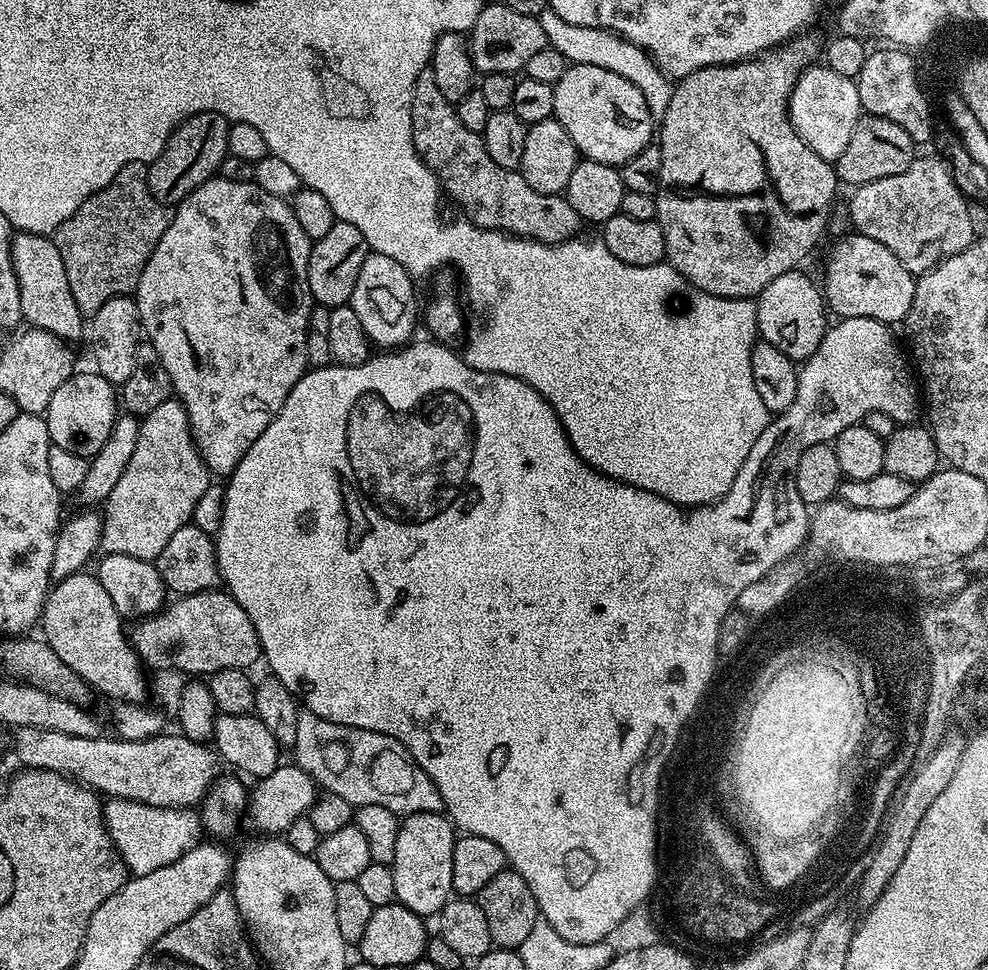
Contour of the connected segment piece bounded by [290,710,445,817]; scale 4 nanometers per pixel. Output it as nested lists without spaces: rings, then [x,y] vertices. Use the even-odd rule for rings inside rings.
[[[300,710],[297,734],[290,752],[296,755],[293,756],[294,763],[306,770],[306,774],[310,774],[323,791],[338,794],[338,798],[346,798],[346,802],[353,806],[386,806],[386,810],[401,817],[413,816],[415,812],[445,811],[438,786],[434,786],[426,770],[414,762],[406,746],[392,736],[342,726],[326,718],[318,718],[318,714],[313,712]]]

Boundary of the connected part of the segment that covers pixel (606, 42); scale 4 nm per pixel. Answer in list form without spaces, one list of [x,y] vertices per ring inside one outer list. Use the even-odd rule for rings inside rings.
[[[550,7],[544,11],[542,23],[549,45],[559,50],[568,59],[569,65],[602,66],[602,70],[610,70],[610,74],[618,74],[626,78],[626,82],[634,82],[634,86],[642,90],[642,98],[646,98],[646,106],[652,111],[653,117],[664,117],[666,106],[670,106],[674,84],[660,71],[644,49],[634,46],[628,40],[615,36],[604,28],[570,26],[570,22],[562,22],[562,18],[558,18],[558,14],[554,14],[554,10]]]

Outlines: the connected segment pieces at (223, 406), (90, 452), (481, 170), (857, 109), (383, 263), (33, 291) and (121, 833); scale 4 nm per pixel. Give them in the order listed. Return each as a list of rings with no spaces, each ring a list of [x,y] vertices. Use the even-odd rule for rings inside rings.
[[[213,178],[195,188],[189,196],[175,205],[166,234],[162,234],[158,246],[154,246],[154,254],[150,254],[142,270],[142,278],[134,293],[140,326],[147,343],[152,344],[154,350],[158,350],[158,358],[162,358],[162,366],[166,366],[166,374],[170,374],[175,399],[184,405],[188,424],[192,428],[192,440],[196,443],[196,449],[200,451],[209,473],[216,475],[217,472],[224,478],[236,469],[246,450],[254,446],[266,426],[270,426],[270,422],[280,413],[290,390],[294,390],[294,386],[309,367],[306,358],[306,334],[308,315],[314,307],[308,285],[308,259],[312,246],[313,241],[308,239],[302,226],[298,226],[298,218],[294,218],[294,210],[287,199],[266,193],[255,182],[247,184]]]
[[[77,371],[58,390],[54,390],[54,398],[50,398],[48,411],[43,418],[48,423],[48,433],[53,444],[62,446],[62,450],[74,450],[74,454],[93,457],[102,450],[102,446],[110,438],[112,427],[116,425],[118,415],[118,392],[99,372]]]
[[[431,66],[422,70],[414,82],[414,98],[412,99],[412,137],[414,150],[432,169],[432,173],[440,179],[440,186],[445,197],[448,196],[461,208],[463,215],[473,224],[481,228],[494,228],[514,236],[522,236],[529,240],[541,240],[543,244],[557,244],[563,240],[573,239],[582,227],[580,216],[570,206],[570,202],[563,195],[551,196],[538,194],[533,190],[530,182],[521,176],[519,171],[498,166],[490,154],[486,154],[484,137],[474,130],[466,130],[462,122],[458,122],[458,114],[451,102],[438,90],[434,82],[434,70]]]
[[[823,66],[804,69],[796,79],[794,90],[788,99],[788,117],[802,142],[822,159],[835,162],[850,143],[850,134],[862,115],[858,86],[855,80],[842,78],[834,70]]]
[[[369,251],[366,262],[362,262],[362,270],[358,270],[358,282],[354,282],[350,303],[373,345],[381,344],[384,347],[381,349],[396,350],[413,339],[412,331],[416,324],[418,328],[418,308],[416,312],[416,288],[412,284],[415,284],[413,277],[398,262],[394,262],[394,258]]]
[[[16,232],[12,238],[12,261],[14,274],[18,274],[18,290],[22,294],[22,320],[28,328],[46,330],[65,342],[73,342],[86,332],[86,316],[78,310],[78,302],[74,302],[74,294],[70,294],[70,282],[66,279],[66,262],[62,262],[62,254],[58,254],[55,239],[29,232]]]
[[[115,798],[105,799],[102,807],[112,845],[132,876],[150,874],[150,870],[170,866],[170,862],[182,858],[182,854],[186,854],[201,839],[201,819],[192,808],[146,806],[142,802]]]

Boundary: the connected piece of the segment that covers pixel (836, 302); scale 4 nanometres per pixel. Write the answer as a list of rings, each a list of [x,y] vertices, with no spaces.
[[[851,234],[845,240],[840,240],[832,248],[828,256],[828,269],[822,279],[822,291],[827,307],[832,308],[840,318],[870,318],[889,326],[899,325],[908,316],[910,306],[914,302],[914,290],[916,289],[917,277],[882,242],[874,242],[874,238],[866,238],[859,234]]]

